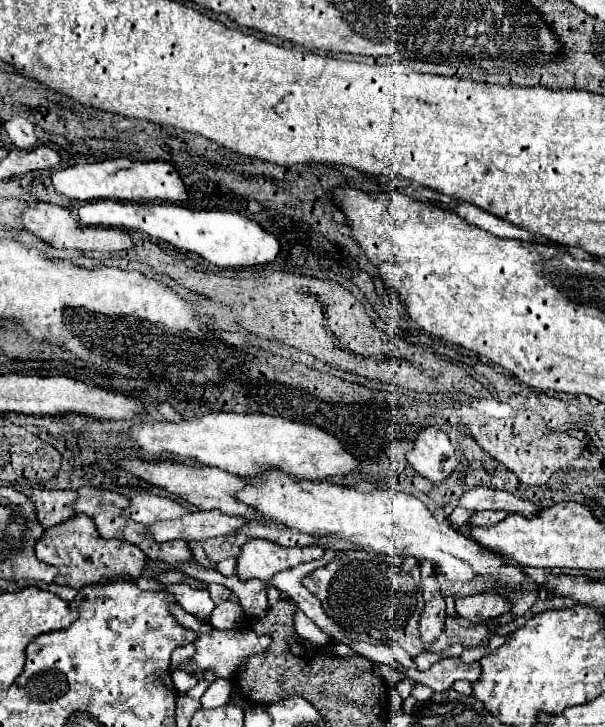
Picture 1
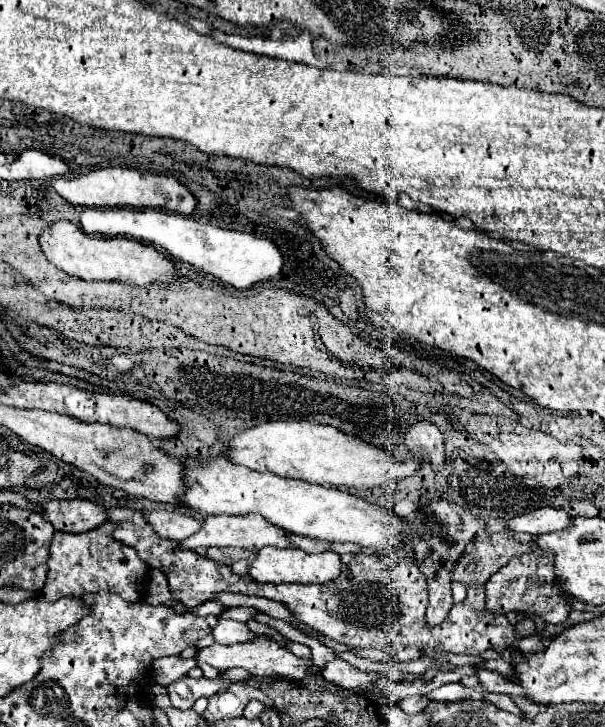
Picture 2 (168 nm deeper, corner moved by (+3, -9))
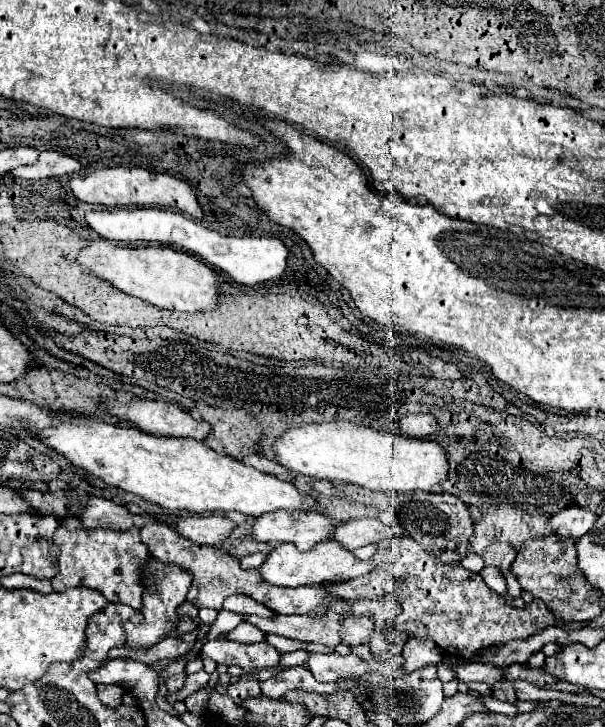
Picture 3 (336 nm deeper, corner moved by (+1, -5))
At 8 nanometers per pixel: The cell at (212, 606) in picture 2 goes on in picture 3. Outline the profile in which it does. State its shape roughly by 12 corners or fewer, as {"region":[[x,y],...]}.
{"region":[[243,594],[225,598],[223,610],[277,616],[267,606]]}

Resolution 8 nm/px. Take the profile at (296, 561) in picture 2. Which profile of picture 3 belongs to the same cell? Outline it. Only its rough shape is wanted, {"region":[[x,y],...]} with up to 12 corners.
{"region":[[339,542],[281,544],[259,574],[269,584],[347,582],[371,572]]}

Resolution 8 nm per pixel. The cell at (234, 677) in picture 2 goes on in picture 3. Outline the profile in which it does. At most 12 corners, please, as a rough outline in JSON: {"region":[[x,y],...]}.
{"region":[[302,649],[283,653],[275,669],[303,665],[309,653]]}

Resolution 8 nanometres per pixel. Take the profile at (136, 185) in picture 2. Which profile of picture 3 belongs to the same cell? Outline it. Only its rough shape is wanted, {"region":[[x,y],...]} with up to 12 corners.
{"region":[[145,168],[71,178],[89,204],[165,206],[203,218],[185,180]]}

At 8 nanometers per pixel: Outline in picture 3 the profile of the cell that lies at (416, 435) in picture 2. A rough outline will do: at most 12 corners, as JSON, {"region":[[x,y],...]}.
{"region":[[433,414],[399,418],[411,438],[429,438],[439,430]]}

